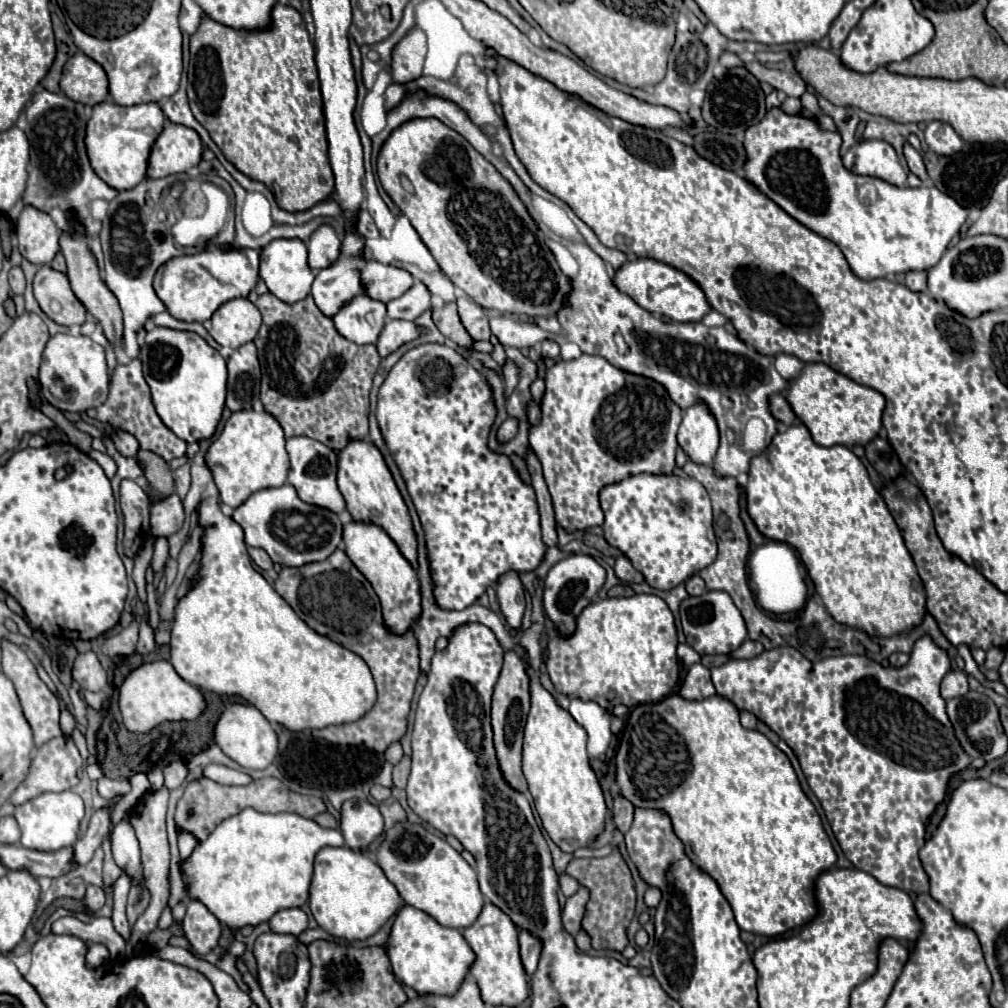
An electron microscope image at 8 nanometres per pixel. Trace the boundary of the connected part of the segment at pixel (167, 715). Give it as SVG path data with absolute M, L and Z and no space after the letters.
M155 660L145 662L129 672L119 690L119 708L127 730L149 732L153 726L165 720L195 720L203 712L205 700L203 694L195 686L185 682L167 660Z

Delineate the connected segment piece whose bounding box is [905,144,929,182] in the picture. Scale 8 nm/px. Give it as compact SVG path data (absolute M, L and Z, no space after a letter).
M905 144L905 158L907 158L909 170L911 170L921 182L927 182L927 180L929 180L929 174L927 174L927 170L925 170L923 158L921 158L921 154L919 154L911 144Z

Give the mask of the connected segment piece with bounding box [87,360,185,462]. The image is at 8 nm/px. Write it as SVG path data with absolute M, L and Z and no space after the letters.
M133 360L129 366L117 364L113 382L111 382L111 390L109 390L109 398L101 406L87 410L87 414L99 422L107 422L113 428L133 434L143 450L151 450L151 452L159 454L165 462L171 462L173 458L181 458L185 454L185 442L181 438L177 438L171 430L167 430L167 426L161 422L161 418L157 416L157 412L153 408L151 392L149 392L147 382L143 380L139 360Z

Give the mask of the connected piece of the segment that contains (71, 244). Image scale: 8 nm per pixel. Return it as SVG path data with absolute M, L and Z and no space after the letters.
M79 228L79 236L71 236L71 234L63 234L61 240L61 252L67 260L67 278L71 282L71 288L75 292L75 296L79 298L79 302L83 302L85 310L99 322L99 326L103 328L103 334L105 338L111 342L111 344L117 344L121 342L123 338L123 320L121 320L121 310L119 310L119 304L117 304L117 298L111 294L111 290L101 282L99 278L99 268L97 268L97 262L93 258L93 254L89 252L87 248L87 240L83 236L83 230Z

